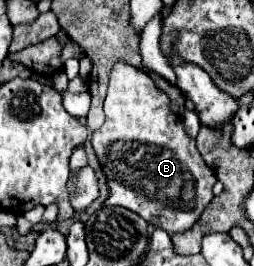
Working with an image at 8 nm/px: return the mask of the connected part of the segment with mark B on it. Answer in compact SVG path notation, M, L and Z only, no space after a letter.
M117 61L111 69L103 111L107 119L103 127L93 133L91 143L107 175L107 185L111 195L105 201L105 205L125 207L143 217L145 221L155 223L155 227L165 229L169 235L191 229L191 223L199 219L203 207L207 207L207 203L213 199L213 185L217 177L213 169L205 165L201 153L195 147L195 139L187 137L187 133L183 131L183 125L177 119L179 115L171 115L169 99L163 95L163 91L155 87L149 75L145 75L143 71L135 69L125 61L121 63Z

